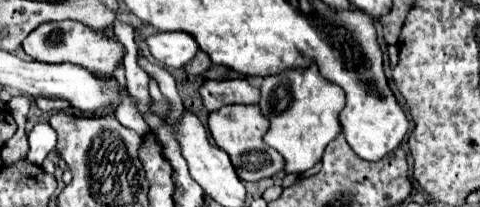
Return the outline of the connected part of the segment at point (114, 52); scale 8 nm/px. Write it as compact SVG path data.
M76 20L40 24L36 30L32 30L24 38L22 48L32 60L50 62L50 64L74 62L74 64L80 64L80 66L92 70L92 72L104 74L104 76L112 76L116 72L116 68L120 68L124 64L124 56L126 56L126 48L120 40L106 36L104 30L94 30L94 28L90 28L82 22L76 22Z

